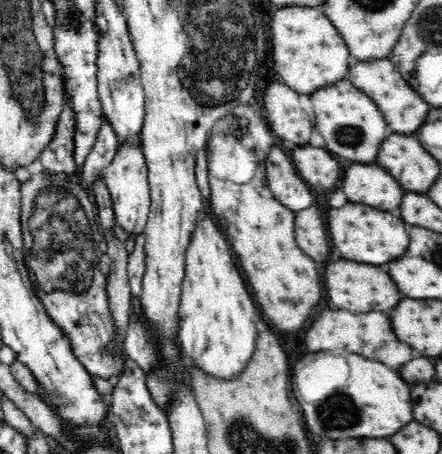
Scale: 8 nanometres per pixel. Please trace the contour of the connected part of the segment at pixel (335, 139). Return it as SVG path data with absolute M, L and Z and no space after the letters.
M338 81L328 89L316 91L312 101L316 109L316 129L320 131L328 151L358 163L370 163L376 159L382 141L388 137L388 125L368 95L350 81Z

